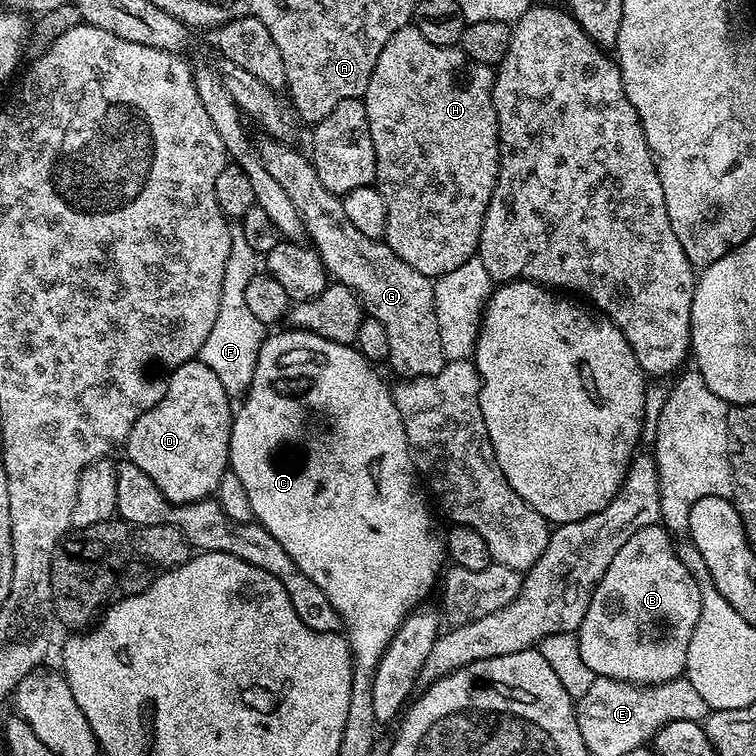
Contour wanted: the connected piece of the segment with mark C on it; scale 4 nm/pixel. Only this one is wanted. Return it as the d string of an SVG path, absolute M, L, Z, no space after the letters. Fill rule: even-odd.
M292 328L288 332L276 332L265 335L264 344L257 352L257 365L254 366L253 381L246 395L243 397L244 405L235 409L232 418L232 433L230 434L230 450L228 451L228 462L230 470L234 474L238 474L238 478L242 478L242 486L246 486L246 495L250 498L250 510L254 517L255 523L262 525L266 530L270 530L270 534L274 534L274 538L278 538L278 542L282 546L282 550L286 550L286 554L290 554L290 558L298 566L298 570L302 570L302 574L306 574L306 578L310 578L310 582L314 582L314 586L318 586L318 590L322 590L322 594L326 594L326 598L330 598L330 606L334 606L334 610L338 610L340 622L343 631L346 633L346 639L352 648L352 693L350 694L350 710L346 710L346 726L342 730L342 742L344 748L372 748L378 743L378 732L368 732L368 700L372 696L372 679L376 673L378 662L382 658L382 654L386 650L386 646L390 646L390 638L394 638L394 634L398 630L398 626L402 626L404 617L409 612L415 612L417 608L425 603L424 600L432 592L432 587L437 587L438 581L442 576L444 564L444 540L440 537L440 532L436 529L436 520L432 517L432 512L428 509L428 504L424 501L425 493L422 491L422 480L416 471L416 463L412 461L412 451L408 448L408 439L406 438L406 430L402 426L402 418L398 414L398 406L394 406L394 398L392 397L391 387L382 377L376 373L377 365L371 360L367 360L360 349L342 342L330 342L330 338L322 338L313 332L304 332L301 328Z

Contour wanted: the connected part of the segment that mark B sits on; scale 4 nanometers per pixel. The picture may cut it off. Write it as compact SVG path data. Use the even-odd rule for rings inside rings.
M660 524L646 526L646 530L638 530L638 534L634 534L634 538L630 538L630 542L626 542L626 546L622 546L622 550L618 550L618 554L614 554L614 562L610 562L610 566L606 566L606 574L602 574L602 578L592 592L586 610L586 618L582 618L582 626L578 633L578 650L582 654L582 662L586 662L586 666L590 666L590 670L595 676L605 676L634 685L660 684L683 677L686 666L686 649L690 646L690 634L694 634L694 625L698 622L699 609L700 591L690 570L686 570L686 566L682 566L682 562L678 562L676 545L668 529Z

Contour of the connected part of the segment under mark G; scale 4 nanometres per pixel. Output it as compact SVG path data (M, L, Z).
M263 139L256 140L254 144L254 149L262 160L262 166L266 166L266 171L277 180L278 186L286 190L290 202L294 202L294 210L298 210L302 218L304 235L310 241L311 247L315 248L316 253L322 258L329 277L335 283L352 289L365 313L382 322L382 327L385 328L390 341L387 363L392 364L393 370L398 374L397 377L411 378L438 374L438 370L444 368L446 361L442 350L442 338L438 335L438 314L434 310L433 281L429 277L418 274L414 266L406 266L406 262L402 262L402 258L398 258L398 254L394 254L394 250L390 250L390 246L383 239L366 238L362 230L354 227L346 218L343 199L326 190L322 182L318 182L318 174L314 170L311 159L305 153L303 156L298 149L292 148L296 146L283 140Z

